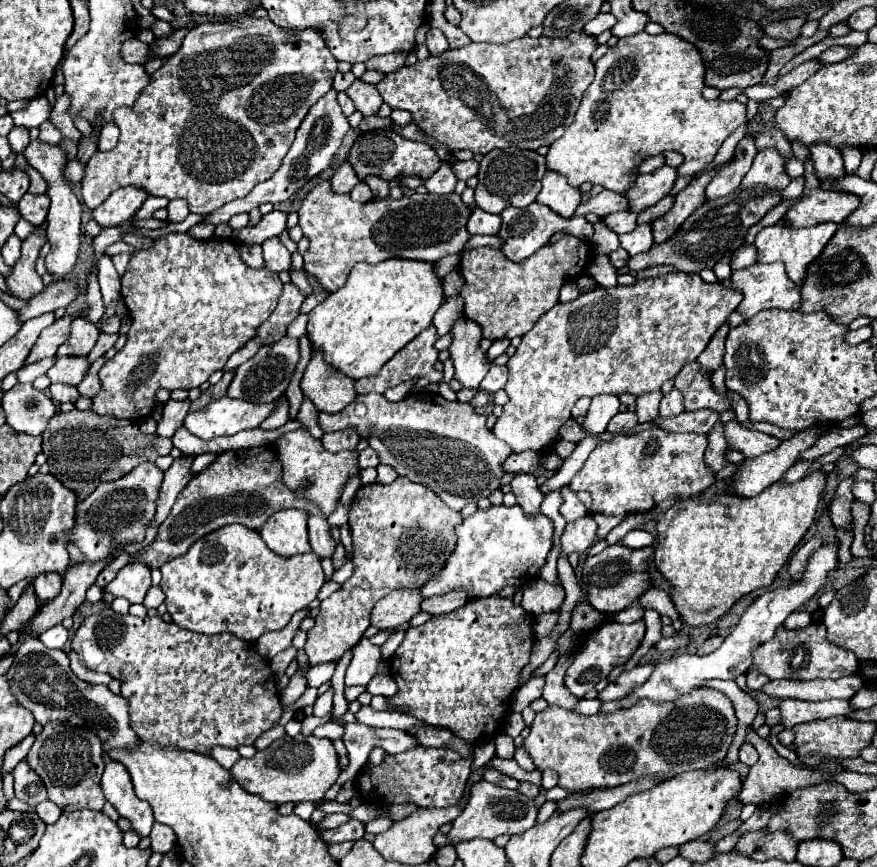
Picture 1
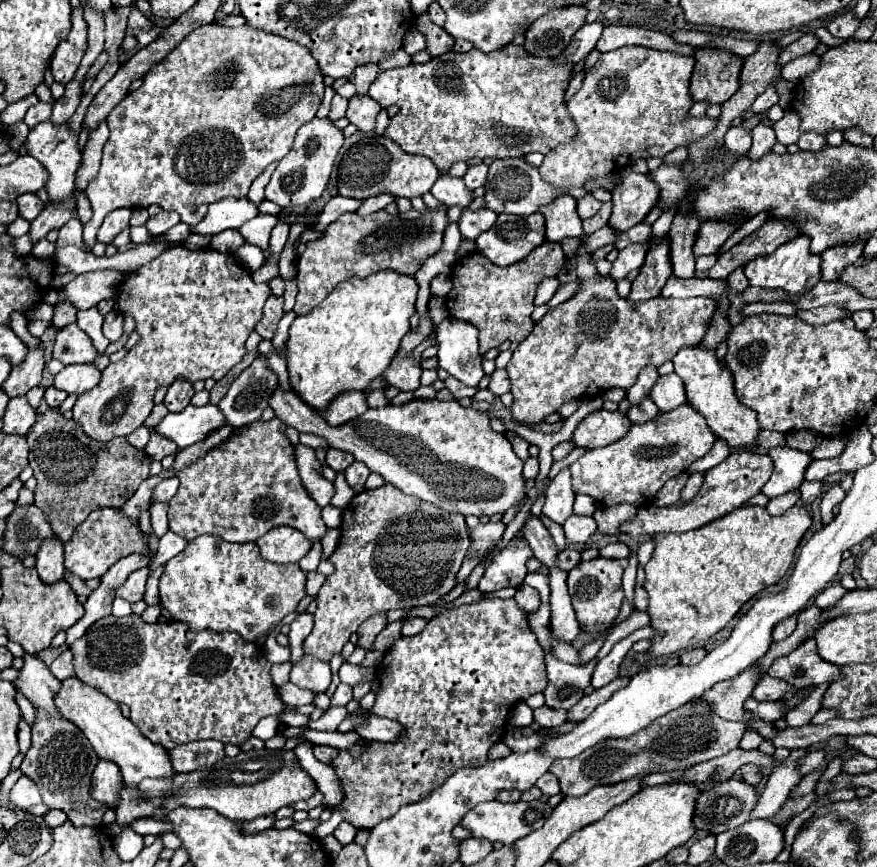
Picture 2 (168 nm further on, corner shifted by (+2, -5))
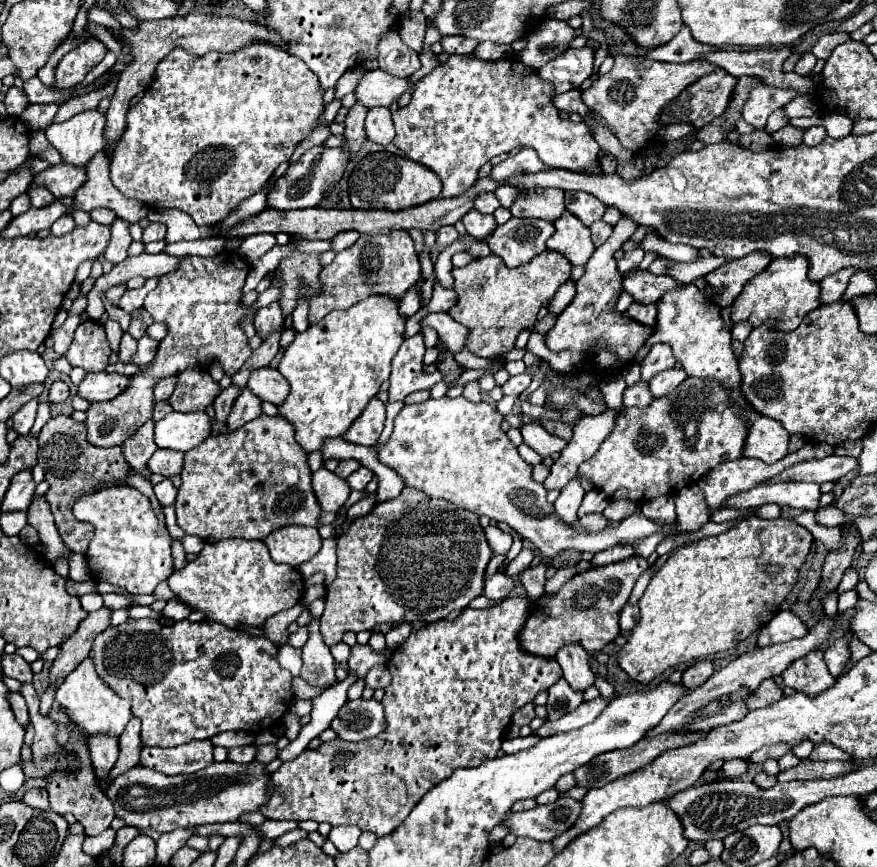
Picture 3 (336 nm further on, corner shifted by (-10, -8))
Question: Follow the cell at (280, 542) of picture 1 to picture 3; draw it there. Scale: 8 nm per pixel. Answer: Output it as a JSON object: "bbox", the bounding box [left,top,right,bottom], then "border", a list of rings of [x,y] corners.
{"bbox":[265,525,321,567],"border":[[[287,525],[283,529],[273,531],[265,539],[265,545],[275,563],[299,567],[321,549],[321,537],[315,527]]]}

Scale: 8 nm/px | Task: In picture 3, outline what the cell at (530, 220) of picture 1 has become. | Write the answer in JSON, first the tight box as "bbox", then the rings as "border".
{"bbox":[489,219,553,267],"border":[[[509,219],[493,231],[489,249],[499,255],[507,267],[519,267],[547,249],[545,241],[553,231],[553,223],[543,219]]]}

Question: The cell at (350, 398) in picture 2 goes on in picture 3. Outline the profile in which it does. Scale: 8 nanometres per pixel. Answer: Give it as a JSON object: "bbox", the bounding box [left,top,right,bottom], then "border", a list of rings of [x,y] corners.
{"bbox":[343,397,385,445],"border":[[[377,397],[371,399],[371,403],[365,407],[363,415],[349,427],[349,431],[343,435],[345,441],[355,445],[375,445],[385,423],[385,403]]]}

